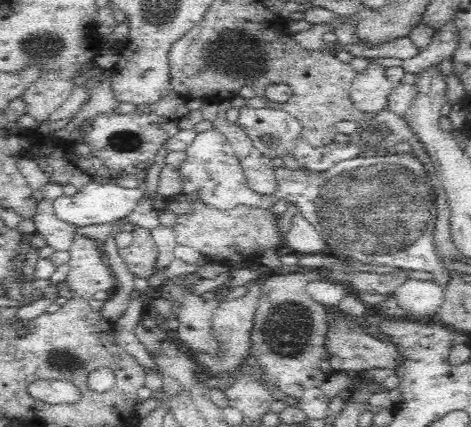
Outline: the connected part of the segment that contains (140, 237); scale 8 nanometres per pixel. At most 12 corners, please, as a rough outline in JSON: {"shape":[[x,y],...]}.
{"shape":[[127,225],[133,241],[119,249],[134,276],[155,273],[159,253],[151,230]]}

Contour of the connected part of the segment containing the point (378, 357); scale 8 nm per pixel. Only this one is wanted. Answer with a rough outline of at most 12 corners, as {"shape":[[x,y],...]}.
{"shape":[[343,318],[327,330],[335,372],[399,369],[406,357]]}

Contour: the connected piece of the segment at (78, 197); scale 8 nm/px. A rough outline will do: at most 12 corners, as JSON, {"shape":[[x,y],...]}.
{"shape":[[88,182],[53,200],[54,215],[82,228],[128,216],[144,191]]}

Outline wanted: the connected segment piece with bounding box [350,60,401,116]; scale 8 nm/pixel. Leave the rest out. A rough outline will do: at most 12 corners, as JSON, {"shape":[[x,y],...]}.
{"shape":[[372,60],[352,80],[350,96],[371,116],[401,84]]}

